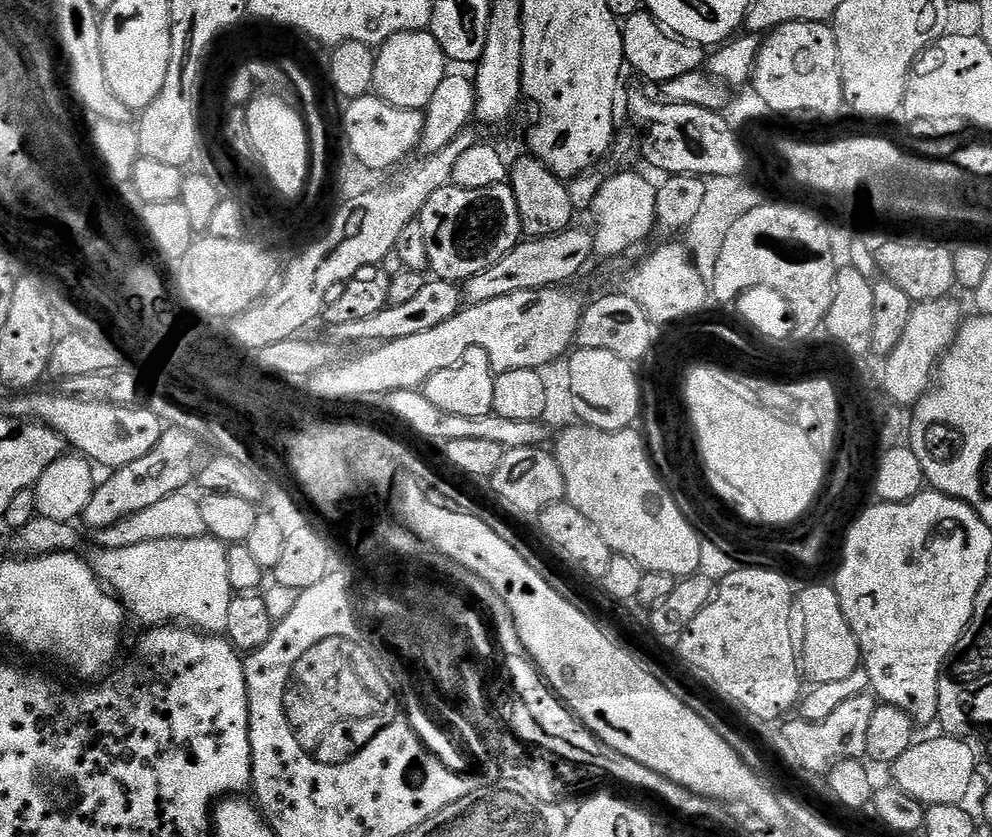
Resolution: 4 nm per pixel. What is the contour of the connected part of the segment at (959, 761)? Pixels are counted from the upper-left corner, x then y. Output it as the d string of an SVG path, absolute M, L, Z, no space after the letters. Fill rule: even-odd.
M937 734L933 740L922 740L913 743L912 748L902 754L902 758L890 765L896 787L925 806L964 802L972 788L972 779L976 776L976 756L972 753L971 743L943 734Z

